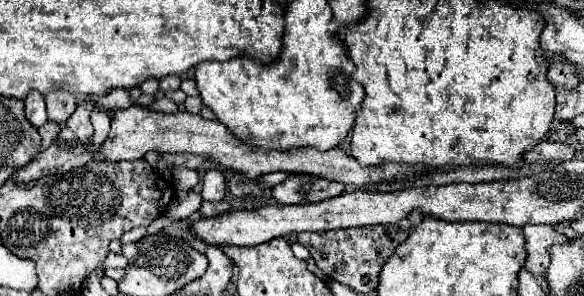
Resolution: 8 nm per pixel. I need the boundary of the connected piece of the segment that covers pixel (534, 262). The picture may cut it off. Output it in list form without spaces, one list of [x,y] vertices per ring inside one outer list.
[[[525,225],[523,235],[525,235],[525,251],[527,251],[525,269],[531,271],[535,277],[543,277],[545,267],[549,263],[547,249],[555,243],[565,243],[567,237],[557,233],[551,225]]]

